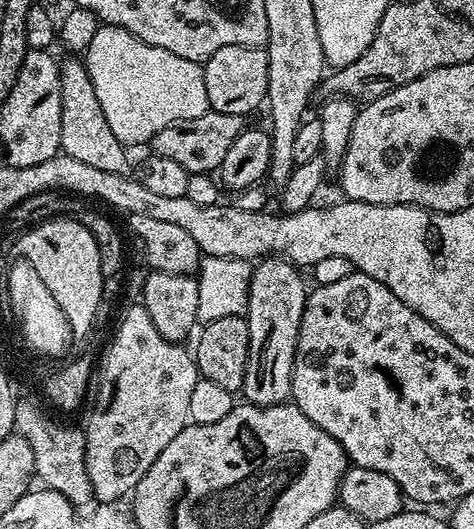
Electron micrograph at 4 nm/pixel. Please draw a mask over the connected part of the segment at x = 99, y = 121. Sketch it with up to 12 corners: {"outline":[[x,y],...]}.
{"outline":[[76,56],[60,62],[66,156],[128,174],[128,154]]}

